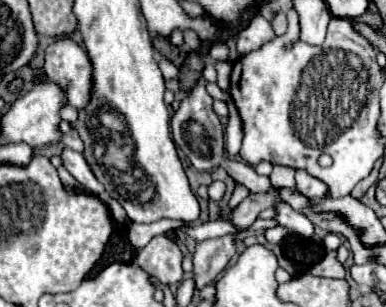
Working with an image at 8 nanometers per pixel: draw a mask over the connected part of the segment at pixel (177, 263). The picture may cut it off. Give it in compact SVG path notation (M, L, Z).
M155 236L143 250L139 250L135 264L163 284L177 284L183 280L181 258L179 246L169 236Z

